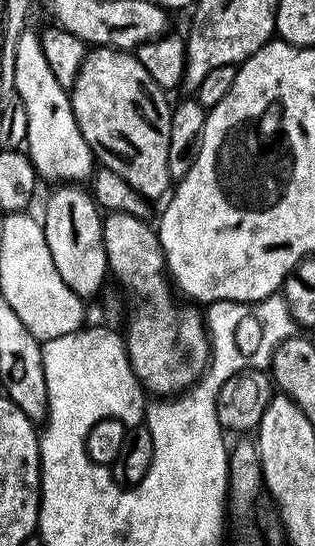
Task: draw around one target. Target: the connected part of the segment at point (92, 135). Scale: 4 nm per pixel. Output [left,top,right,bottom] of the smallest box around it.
[71,46,173,202]

